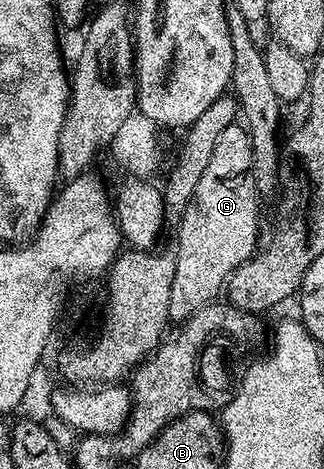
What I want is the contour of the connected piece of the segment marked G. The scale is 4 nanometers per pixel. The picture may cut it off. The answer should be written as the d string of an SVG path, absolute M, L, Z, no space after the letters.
M237 122L226 126L222 134L214 142L214 155L206 170L202 170L202 178L198 178L198 186L194 186L194 194L180 215L176 232L176 265L174 266L174 286L170 286L169 321L183 322L192 313L213 303L216 296L225 291L228 277L242 262L251 260L258 248L256 235L260 232L260 208L256 205L256 183L258 177L252 170L252 143L248 137L247 127Z

